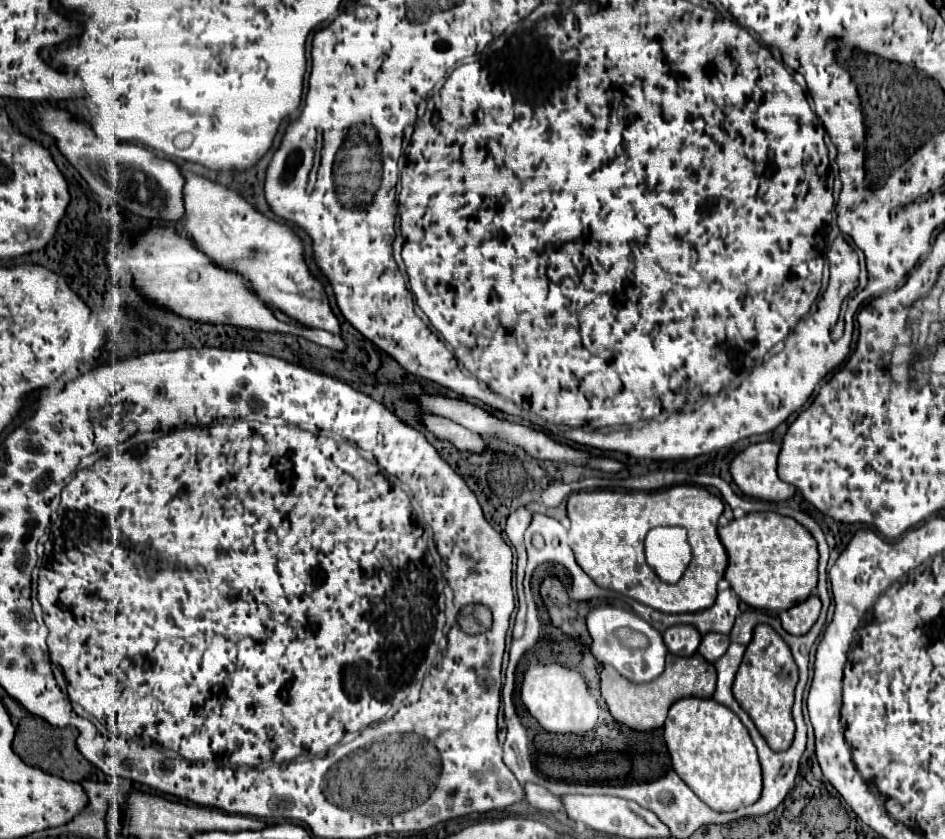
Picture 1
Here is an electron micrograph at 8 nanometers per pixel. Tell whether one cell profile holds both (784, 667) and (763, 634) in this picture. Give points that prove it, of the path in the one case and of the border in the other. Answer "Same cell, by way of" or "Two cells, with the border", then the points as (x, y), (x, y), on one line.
Same cell, by way of (789, 664), (783, 651), (776, 639)

